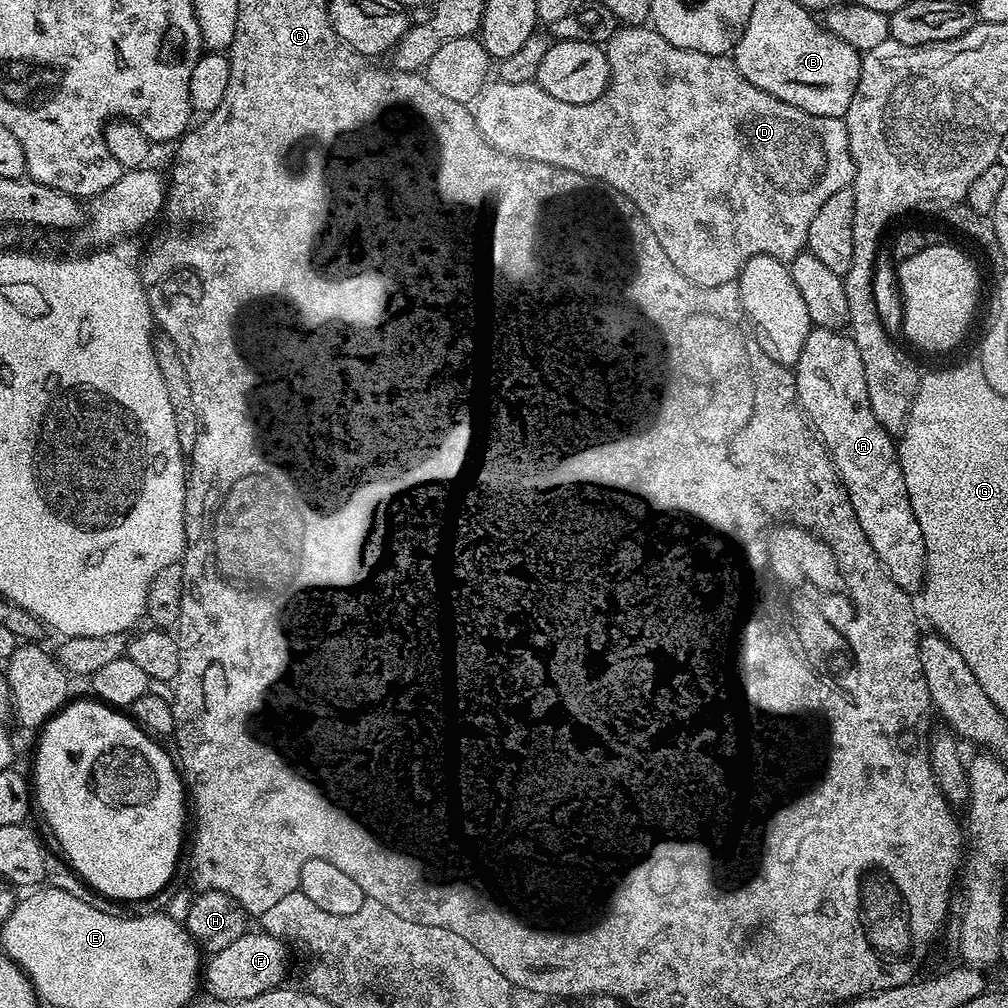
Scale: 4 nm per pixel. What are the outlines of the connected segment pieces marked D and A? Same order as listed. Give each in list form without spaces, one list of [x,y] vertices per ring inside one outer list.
[[[620,26],[609,38],[606,51],[610,62],[610,78],[608,88],[594,102],[575,104],[574,102],[558,102],[558,98],[550,98],[542,86],[531,84],[511,84],[497,79],[489,83],[475,101],[474,115],[478,130],[482,130],[482,138],[494,146],[494,150],[505,152],[508,156],[517,156],[519,160],[546,162],[550,166],[558,166],[566,170],[574,170],[589,180],[601,180],[614,190],[621,192],[644,215],[650,230],[654,230],[654,238],[662,242],[662,250],[666,250],[666,258],[674,262],[674,266],[691,284],[698,286],[722,286],[733,283],[739,277],[742,266],[755,256],[769,256],[775,260],[791,262],[799,252],[805,251],[810,222],[814,222],[814,214],[824,205],[826,198],[838,194],[838,190],[852,187],[852,179],[856,173],[854,158],[850,154],[850,140],[843,119],[839,116],[815,116],[806,114],[768,92],[758,90],[738,70],[735,59],[728,56],[711,56],[694,50],[682,50],[678,46],[670,46],[662,34],[658,34],[651,26]]]
[[[813,327],[794,366],[794,375],[796,398],[836,465],[862,534],[866,534],[880,565],[898,587],[909,594],[919,593],[926,574],[926,542],[918,518],[914,518],[910,494],[906,494],[897,441],[870,410],[858,346],[843,331]]]

